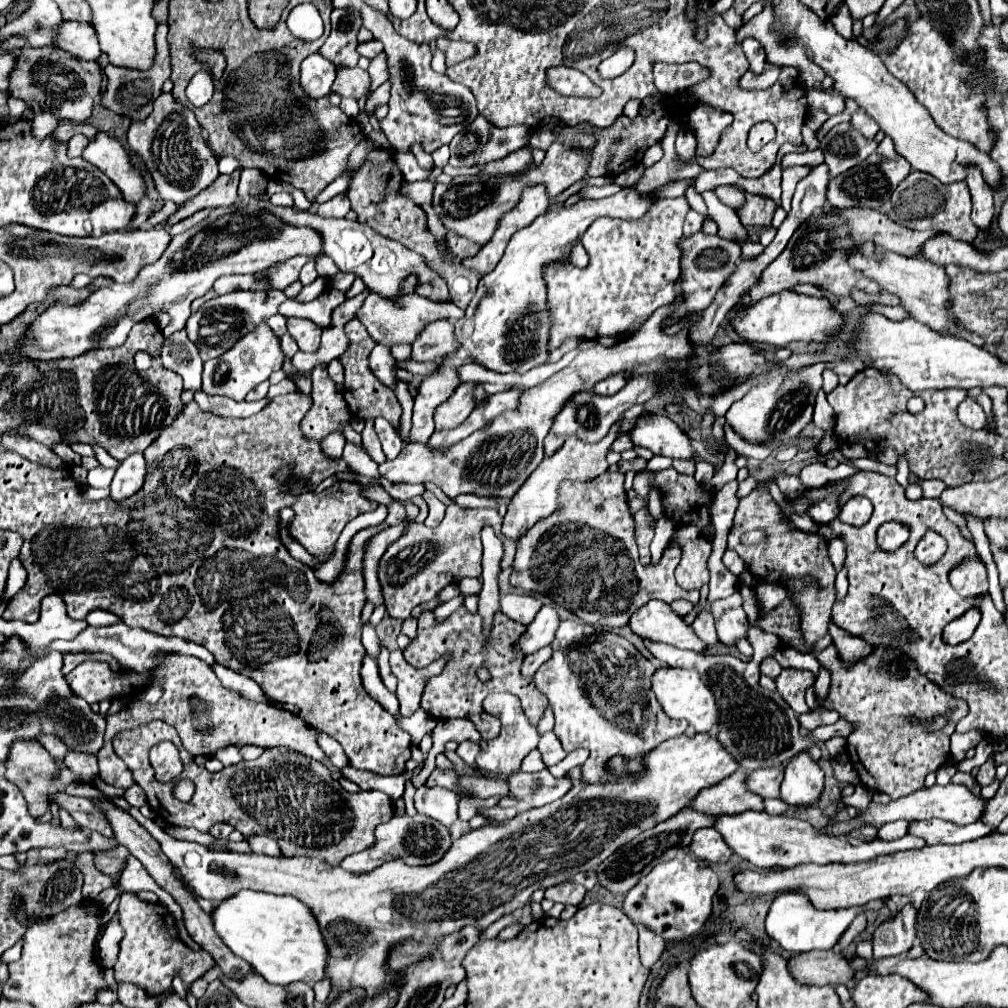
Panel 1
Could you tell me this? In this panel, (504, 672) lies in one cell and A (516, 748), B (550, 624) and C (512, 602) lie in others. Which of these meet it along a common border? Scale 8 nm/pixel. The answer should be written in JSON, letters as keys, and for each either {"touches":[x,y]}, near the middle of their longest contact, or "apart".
{"A":{"touches":[503,692]},"B":{"touches":[519,641]},"C":{"touches":[511,618]}}

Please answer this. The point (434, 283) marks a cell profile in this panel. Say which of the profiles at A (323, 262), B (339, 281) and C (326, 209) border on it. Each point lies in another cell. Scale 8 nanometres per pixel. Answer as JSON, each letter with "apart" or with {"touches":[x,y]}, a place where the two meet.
{"A":{"touches":[333,260]},"B":{"touches":[349,272]},"C":{"touches":[327,217]}}

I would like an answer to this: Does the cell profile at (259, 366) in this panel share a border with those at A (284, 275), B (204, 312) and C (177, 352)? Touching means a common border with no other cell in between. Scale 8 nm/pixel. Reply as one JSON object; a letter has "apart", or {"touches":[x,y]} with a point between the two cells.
{"A":"apart","B":{"touches":[235,342]},"C":{"touches":[201,375]}}

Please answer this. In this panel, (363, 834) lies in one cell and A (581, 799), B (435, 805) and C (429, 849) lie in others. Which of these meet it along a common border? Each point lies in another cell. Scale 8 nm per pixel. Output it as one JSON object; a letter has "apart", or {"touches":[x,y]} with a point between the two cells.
{"A":{"touches":[313,857]},"B":"apart","C":{"touches":[370,845]}}

